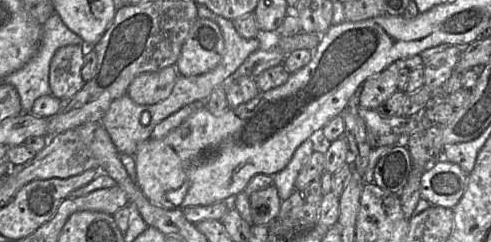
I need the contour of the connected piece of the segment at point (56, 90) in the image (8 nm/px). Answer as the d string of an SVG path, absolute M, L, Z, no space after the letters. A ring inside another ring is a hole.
M66 45L57 49L50 62L50 94L61 102L71 99L85 84L81 76L87 47Z

